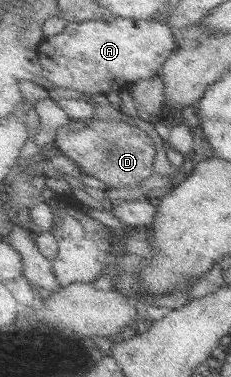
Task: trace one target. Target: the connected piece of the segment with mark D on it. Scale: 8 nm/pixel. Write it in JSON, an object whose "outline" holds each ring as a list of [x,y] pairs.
{"outline":[[[96,117],[81,129],[64,126],[58,131],[54,145],[62,149],[65,156],[73,158],[84,173],[103,181],[106,191],[115,192],[121,198],[154,174],[152,169],[159,153],[153,139],[126,118],[115,121],[113,118],[101,120],[101,117]]]}

